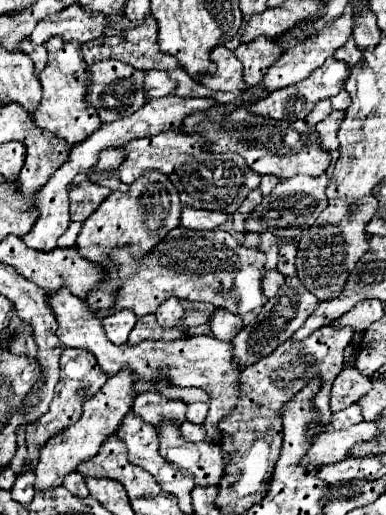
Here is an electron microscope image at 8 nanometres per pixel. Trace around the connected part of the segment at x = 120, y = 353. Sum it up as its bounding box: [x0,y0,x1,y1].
[47,289,241,443]

